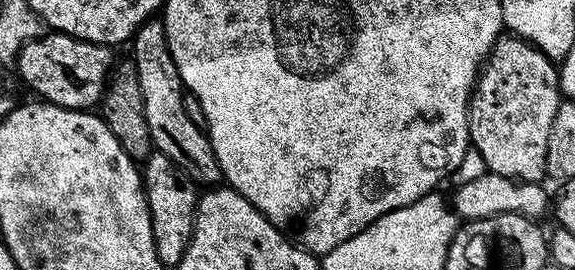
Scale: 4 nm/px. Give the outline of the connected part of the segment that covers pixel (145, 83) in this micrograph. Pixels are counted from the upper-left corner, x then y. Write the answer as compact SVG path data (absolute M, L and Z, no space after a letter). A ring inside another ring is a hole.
M154 18L139 26L131 41L131 47L133 47L131 59L135 64L140 89L143 92L143 114L146 115L152 147L167 158L171 158L171 162L175 162L175 166L179 166L183 174L191 177L194 184L220 185L223 177L219 158L215 158L215 150L211 146L206 129L195 126L195 122L187 118L187 110L183 106L187 89L179 78L175 58L171 58L164 19Z

